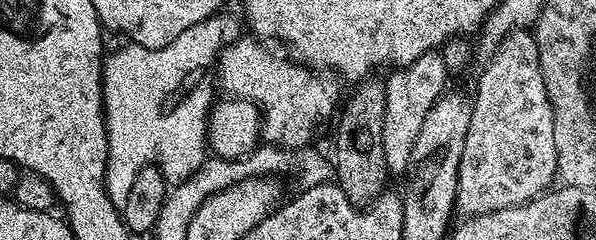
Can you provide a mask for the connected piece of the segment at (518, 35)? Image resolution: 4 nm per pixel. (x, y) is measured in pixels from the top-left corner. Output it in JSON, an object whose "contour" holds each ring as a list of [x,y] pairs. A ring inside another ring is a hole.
{"contour":[[[514,29],[496,47],[490,60],[481,66],[482,74],[478,77],[478,90],[472,93],[472,123],[468,127],[468,139],[464,139],[464,155],[460,155],[460,167],[458,168],[458,199],[457,208],[464,211],[466,217],[478,217],[481,213],[491,213],[497,209],[507,209],[513,205],[523,205],[525,201],[531,201],[555,184],[558,171],[558,160],[556,159],[556,139],[554,138],[554,116],[552,105],[548,99],[548,93],[544,87],[544,79],[540,75],[538,66],[538,48],[536,39],[530,29]]]}

